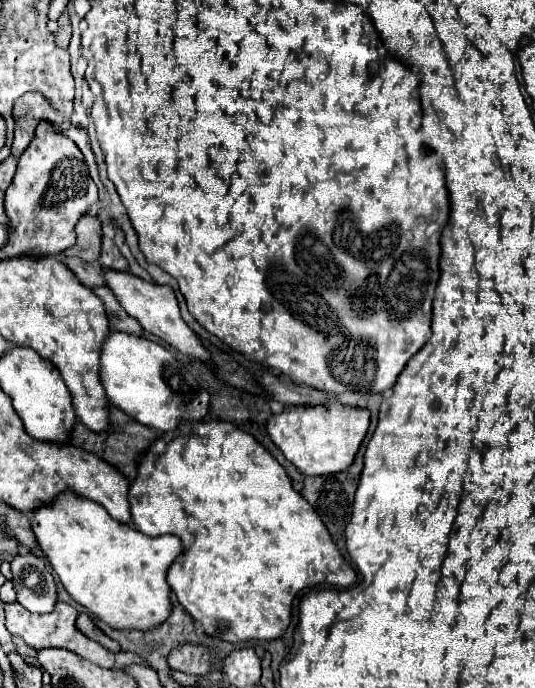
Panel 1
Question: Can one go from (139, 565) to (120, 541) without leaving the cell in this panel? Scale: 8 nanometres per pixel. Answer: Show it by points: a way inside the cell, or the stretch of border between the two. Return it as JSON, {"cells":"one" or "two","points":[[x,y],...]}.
{"cells":"one","points":[[126,555]]}

